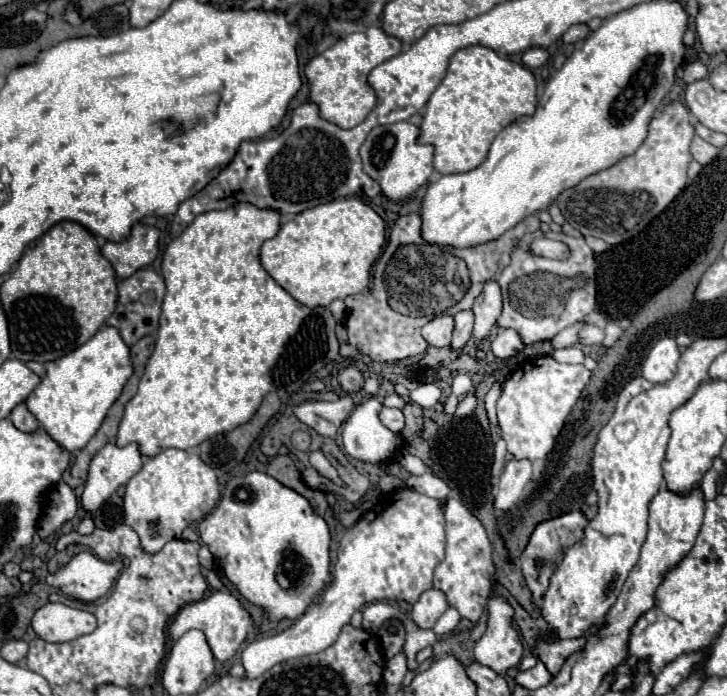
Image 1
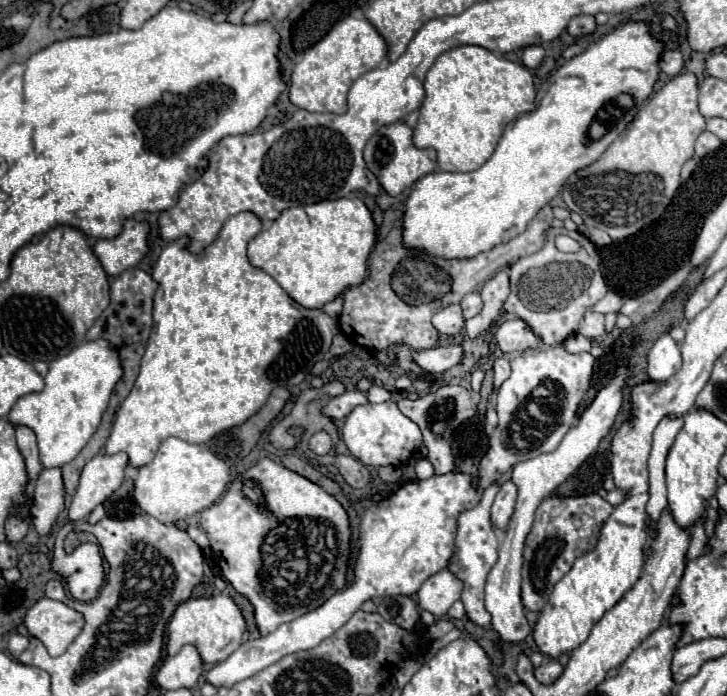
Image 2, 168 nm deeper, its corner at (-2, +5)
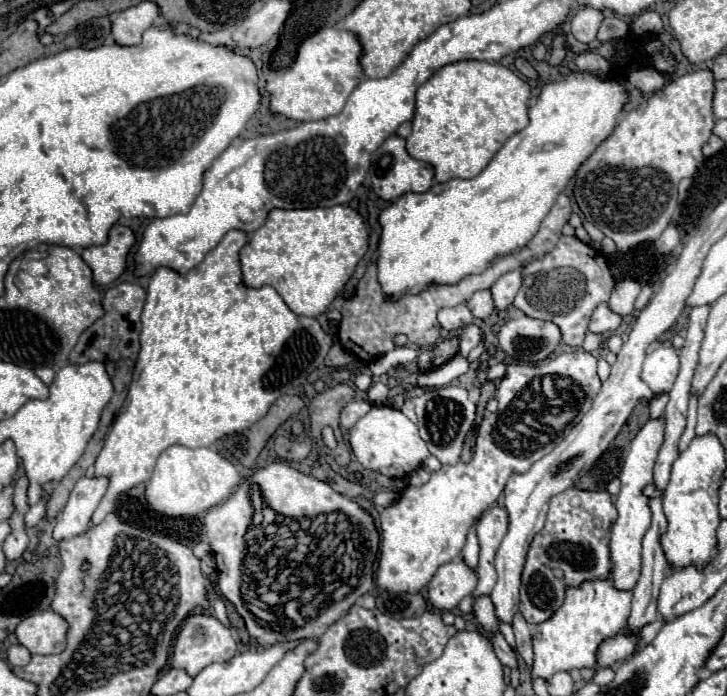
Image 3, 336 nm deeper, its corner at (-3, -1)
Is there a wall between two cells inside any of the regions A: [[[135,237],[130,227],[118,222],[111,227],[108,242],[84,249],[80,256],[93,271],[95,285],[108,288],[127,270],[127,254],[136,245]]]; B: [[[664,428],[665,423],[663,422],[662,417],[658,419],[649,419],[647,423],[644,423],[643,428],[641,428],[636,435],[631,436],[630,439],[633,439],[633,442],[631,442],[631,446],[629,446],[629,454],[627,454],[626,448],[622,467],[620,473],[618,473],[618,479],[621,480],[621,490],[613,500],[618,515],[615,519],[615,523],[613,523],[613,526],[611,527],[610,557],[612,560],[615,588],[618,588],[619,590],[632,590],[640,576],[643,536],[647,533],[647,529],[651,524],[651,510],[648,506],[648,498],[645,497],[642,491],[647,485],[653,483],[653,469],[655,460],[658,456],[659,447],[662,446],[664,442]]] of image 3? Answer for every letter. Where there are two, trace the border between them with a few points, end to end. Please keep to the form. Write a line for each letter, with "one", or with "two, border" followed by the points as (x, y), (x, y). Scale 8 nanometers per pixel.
A: one
B: one

